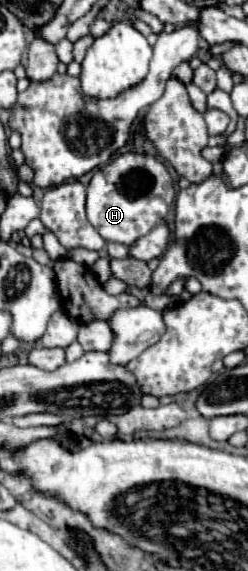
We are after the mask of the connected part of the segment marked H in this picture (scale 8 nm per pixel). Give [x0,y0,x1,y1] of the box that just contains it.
[86,153,174,247]

